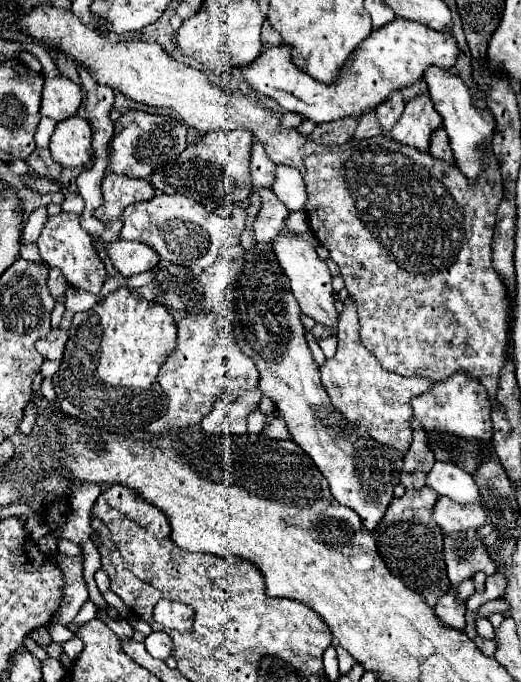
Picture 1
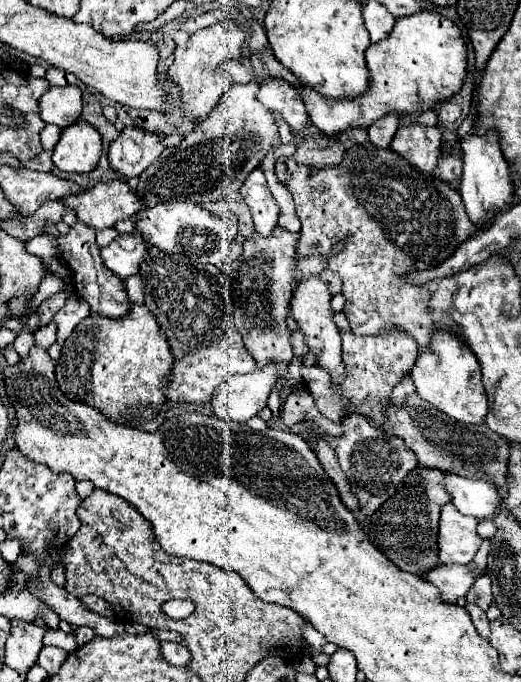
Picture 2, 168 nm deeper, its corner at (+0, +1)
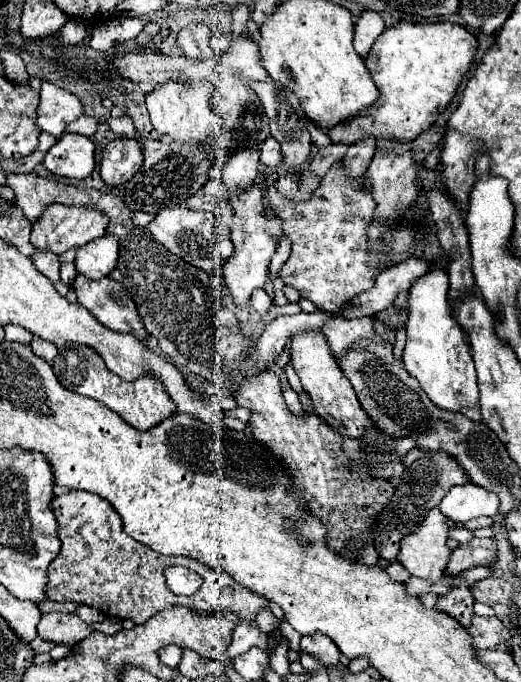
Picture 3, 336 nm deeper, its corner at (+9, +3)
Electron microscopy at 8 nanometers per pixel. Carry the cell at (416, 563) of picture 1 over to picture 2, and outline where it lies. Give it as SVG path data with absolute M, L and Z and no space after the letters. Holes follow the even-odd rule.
M415 468L405 478L403 490L391 496L371 518L369 518L369 540L379 548L399 570L423 576L425 572L439 566L439 510L451 496L443 490L443 472L431 468Z

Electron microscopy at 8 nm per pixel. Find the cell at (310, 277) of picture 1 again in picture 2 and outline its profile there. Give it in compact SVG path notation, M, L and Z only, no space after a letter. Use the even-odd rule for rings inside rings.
M309 276L301 280L295 286L295 294L291 300L291 314L297 318L301 332L305 334L307 346L311 348L313 354L317 354L317 362L331 372L335 382L343 376L343 362L341 362L341 332L333 320L333 310L331 310L331 292L329 284L321 276Z

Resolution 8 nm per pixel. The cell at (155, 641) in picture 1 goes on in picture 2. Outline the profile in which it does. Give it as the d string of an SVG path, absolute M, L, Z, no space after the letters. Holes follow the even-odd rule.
M161 642L161 656L171 666L185 666L189 662L189 650L183 644L177 642Z

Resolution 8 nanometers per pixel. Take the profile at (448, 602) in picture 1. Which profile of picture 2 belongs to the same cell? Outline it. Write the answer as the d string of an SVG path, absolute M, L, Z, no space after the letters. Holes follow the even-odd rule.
M455 564L439 566L439 568L423 574L423 578L439 588L443 602L455 604L459 598L463 598L467 594L471 584L475 582L475 578L471 576L469 570L471 570L471 564L469 566L455 566Z

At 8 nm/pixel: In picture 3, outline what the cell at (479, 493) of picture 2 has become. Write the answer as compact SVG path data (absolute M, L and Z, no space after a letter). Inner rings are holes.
M468 482L450 488L438 508L454 522L468 522L478 516L494 516L498 512L498 496L494 496L486 488L478 488L476 484Z

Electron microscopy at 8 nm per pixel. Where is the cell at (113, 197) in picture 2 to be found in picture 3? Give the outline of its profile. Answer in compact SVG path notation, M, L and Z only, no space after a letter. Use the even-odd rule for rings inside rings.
M46 208L46 216L32 226L32 244L38 250L64 254L70 248L84 246L106 232L106 216L86 212L86 208Z

